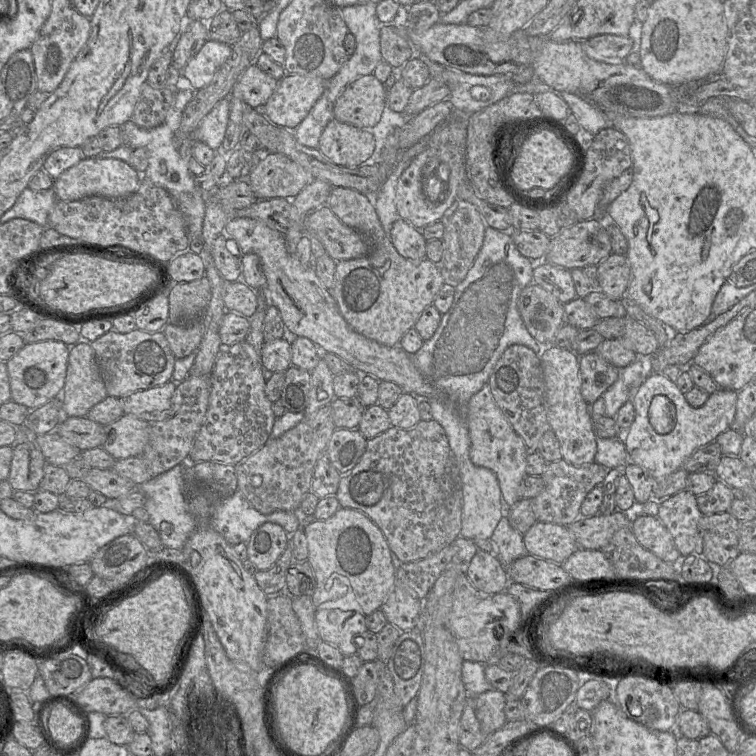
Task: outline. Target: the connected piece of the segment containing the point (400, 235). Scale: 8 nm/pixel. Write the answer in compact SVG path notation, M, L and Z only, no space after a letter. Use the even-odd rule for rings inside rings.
M399 218L393 224L389 237L398 253L411 261L421 261L426 258L427 240L421 230Z

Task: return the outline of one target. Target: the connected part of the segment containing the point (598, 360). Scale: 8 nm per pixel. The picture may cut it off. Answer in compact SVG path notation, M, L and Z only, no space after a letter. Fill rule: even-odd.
M596 351L579 358L581 393L584 400L592 405L619 378L620 368L602 358Z

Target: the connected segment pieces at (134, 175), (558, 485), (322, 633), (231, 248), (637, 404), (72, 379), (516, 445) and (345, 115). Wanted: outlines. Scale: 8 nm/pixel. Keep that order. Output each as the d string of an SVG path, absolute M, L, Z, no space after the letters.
M83 158L55 180L53 189L57 201L77 201L90 196L118 199L134 193L141 179L142 174L122 160Z
M563 458L548 463L541 476L545 482L544 490L532 499L532 509L537 521L569 526L580 517L581 505L588 493L604 481L608 470L592 462L580 466L572 465Z
M334 609L318 610L315 622L321 641L335 646L344 656L357 653L357 637L368 631L366 616L360 612L355 612L353 616L337 622Z
M224 233L217 236L213 243L212 258L214 265L223 279L235 282L242 277L242 254L237 243L225 239Z
M661 372L652 373L632 398L635 418L623 434L628 461L642 467L654 479L655 487L657 481L679 470L696 450L731 428L737 397L738 392L719 388L709 395L703 406L694 408L675 382Z
M81 339L70 347L61 411L68 417L85 417L107 395L91 342Z
M489 383L469 400L465 408L465 418L471 440L471 461L476 466L488 468L495 473L502 501L506 509L512 508L520 499L519 488L527 476L526 464L530 451L495 403Z
M374 74L362 76L346 86L334 106L334 119L372 129L387 105L387 90Z

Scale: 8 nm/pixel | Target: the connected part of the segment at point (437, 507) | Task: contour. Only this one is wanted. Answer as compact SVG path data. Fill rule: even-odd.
M434 419L421 420L410 429L391 426L382 434L369 439L356 466L341 476L336 497L341 507L362 511L380 528L391 552L401 563L425 559L452 544L460 536L462 490L458 468L446 432Z

